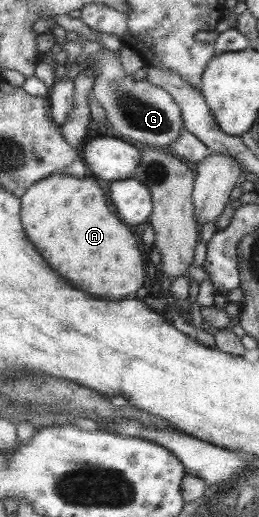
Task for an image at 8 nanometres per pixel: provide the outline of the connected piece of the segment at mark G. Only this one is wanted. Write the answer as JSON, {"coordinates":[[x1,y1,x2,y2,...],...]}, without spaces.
{"coordinates":[[102,47,91,56,98,68,95,97,106,108,109,128,119,137,141,146,145,144,162,148,172,146,186,128,182,106,164,87,158,87,148,79,128,75,122,67,120,54,121,48,114,51]]}

